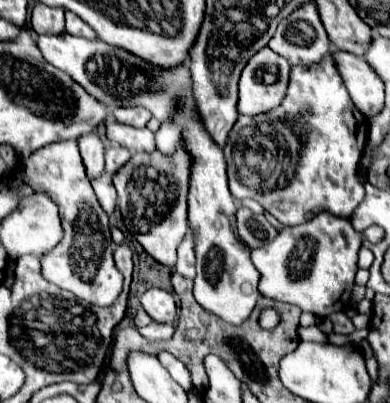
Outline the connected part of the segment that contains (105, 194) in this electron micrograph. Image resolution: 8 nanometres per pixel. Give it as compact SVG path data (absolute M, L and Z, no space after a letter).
M106 172L100 174L98 178L94 178L92 188L94 188L94 192L96 192L98 202L102 204L102 208L104 208L108 214L112 214L112 210L114 210L114 206L116 206L116 188L114 188L114 184L112 184L112 176L108 176Z

